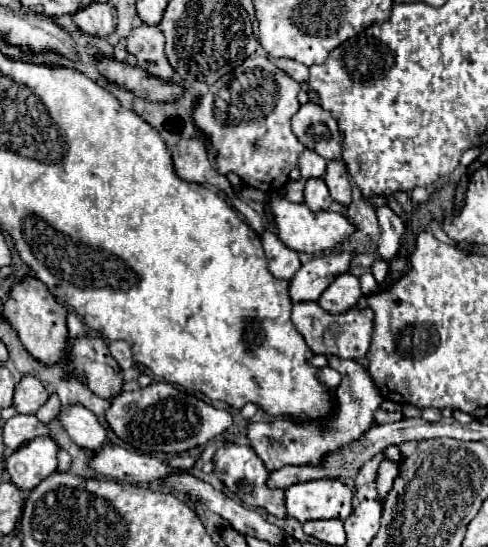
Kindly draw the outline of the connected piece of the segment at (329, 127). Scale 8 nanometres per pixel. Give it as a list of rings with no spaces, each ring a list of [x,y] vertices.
[[[313,102],[301,106],[293,116],[293,132],[305,148],[317,152],[327,162],[341,160],[343,136],[337,128],[335,118],[321,106]]]

